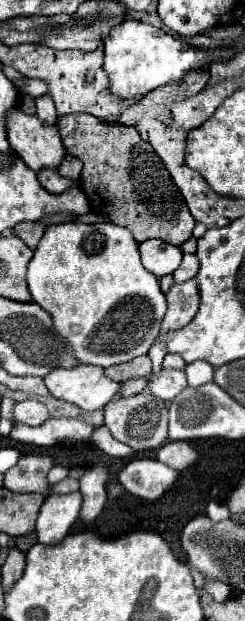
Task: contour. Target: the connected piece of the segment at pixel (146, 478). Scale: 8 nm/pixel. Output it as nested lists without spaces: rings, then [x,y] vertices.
[[[133,459],[119,473],[125,491],[145,501],[159,499],[175,481],[177,471],[157,459]]]

